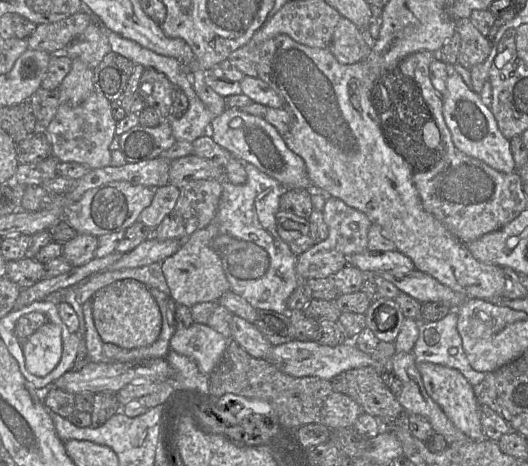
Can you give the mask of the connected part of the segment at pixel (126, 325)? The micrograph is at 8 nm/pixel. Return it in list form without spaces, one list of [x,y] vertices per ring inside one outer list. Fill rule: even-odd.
[[[134,279],[114,282],[100,289],[92,298],[95,327],[104,343],[133,349],[153,344],[162,328],[159,306],[149,287]]]

